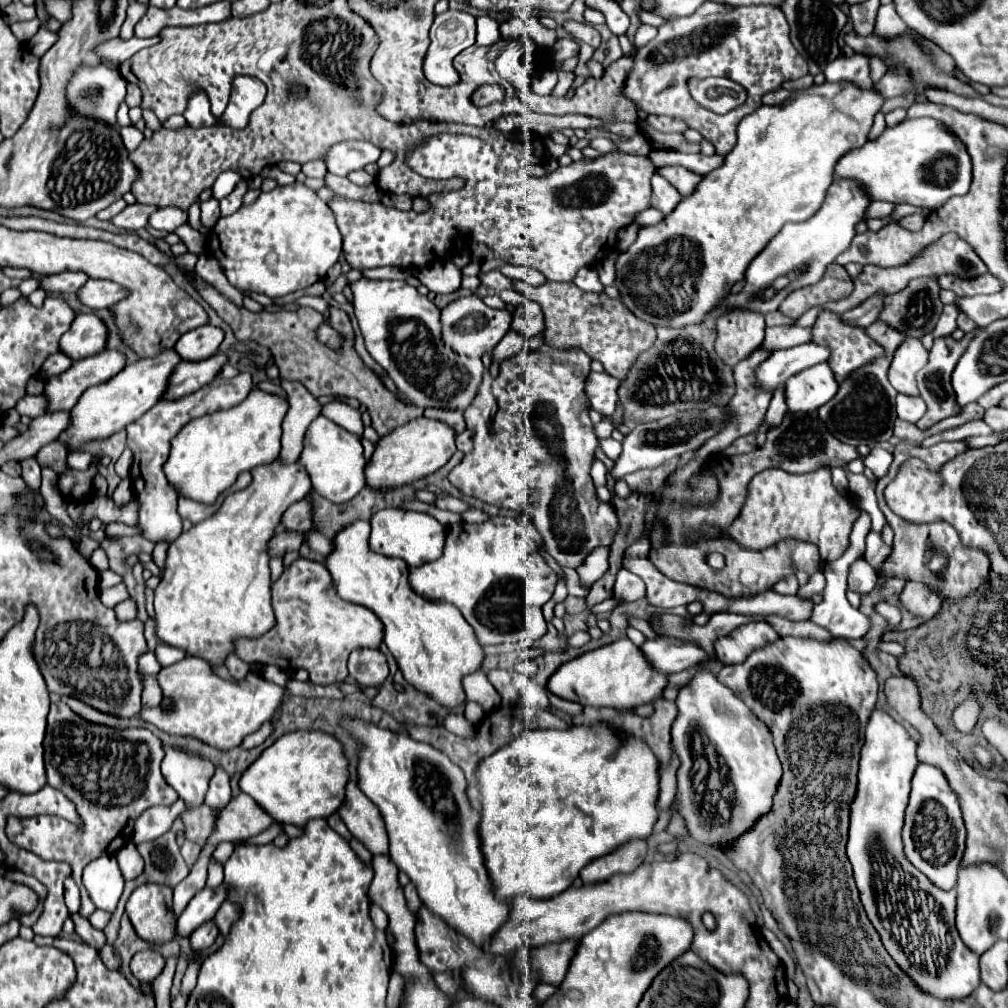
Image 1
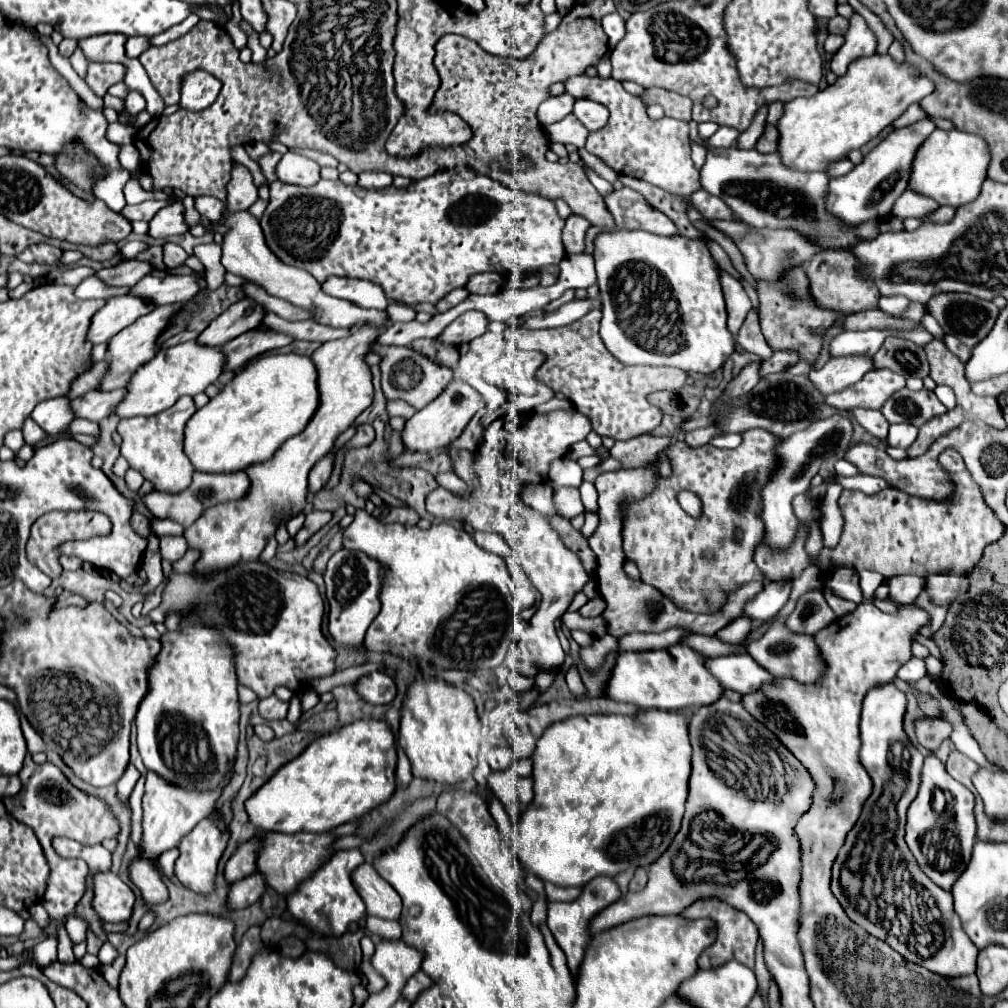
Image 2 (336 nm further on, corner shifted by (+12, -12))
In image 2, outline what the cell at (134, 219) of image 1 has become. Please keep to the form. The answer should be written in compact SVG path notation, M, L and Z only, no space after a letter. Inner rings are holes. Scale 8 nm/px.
M179 199L177 203L163 207L149 223L149 235L155 239L167 239L185 231L189 231L189 225L185 223L185 207Z

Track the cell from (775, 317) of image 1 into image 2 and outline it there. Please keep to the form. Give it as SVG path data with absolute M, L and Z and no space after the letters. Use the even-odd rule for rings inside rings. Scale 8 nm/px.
M887 339L877 355L873 355L873 363L877 369L885 367L905 377L925 379L929 375L929 363L923 347L903 339Z

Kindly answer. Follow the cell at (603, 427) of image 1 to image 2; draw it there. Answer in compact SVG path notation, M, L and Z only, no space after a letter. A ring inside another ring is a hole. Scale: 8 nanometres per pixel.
M583 483L581 487L579 487L579 491L581 491L581 499L583 499L583 505L585 505L585 509L589 511L589 513L597 513L597 491L595 491L595 487L593 487L593 483Z

